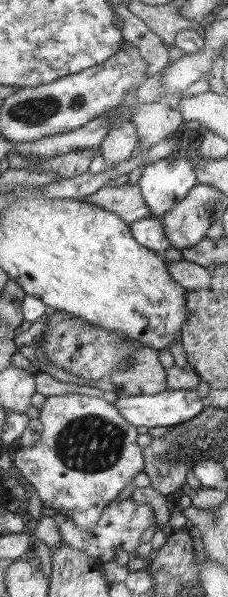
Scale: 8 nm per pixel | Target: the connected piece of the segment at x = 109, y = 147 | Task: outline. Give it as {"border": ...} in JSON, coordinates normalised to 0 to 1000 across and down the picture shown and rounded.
{"border":[[[535,198],[478,213],[439,250],[478,275],[522,275],[566,266],[605,236],[596,211]]]}

